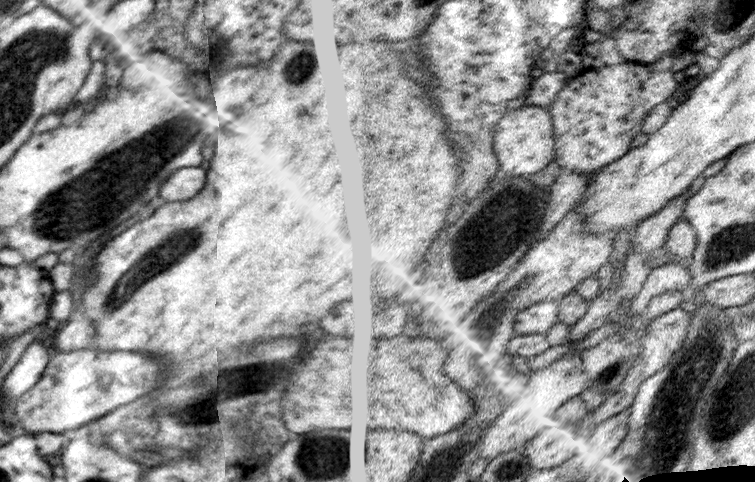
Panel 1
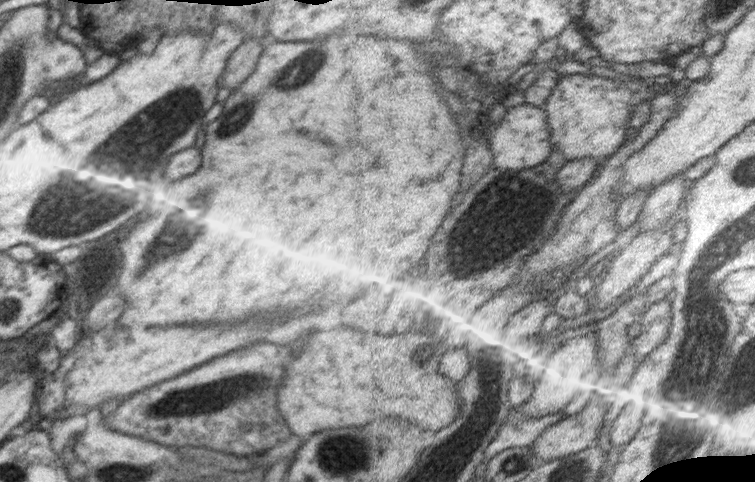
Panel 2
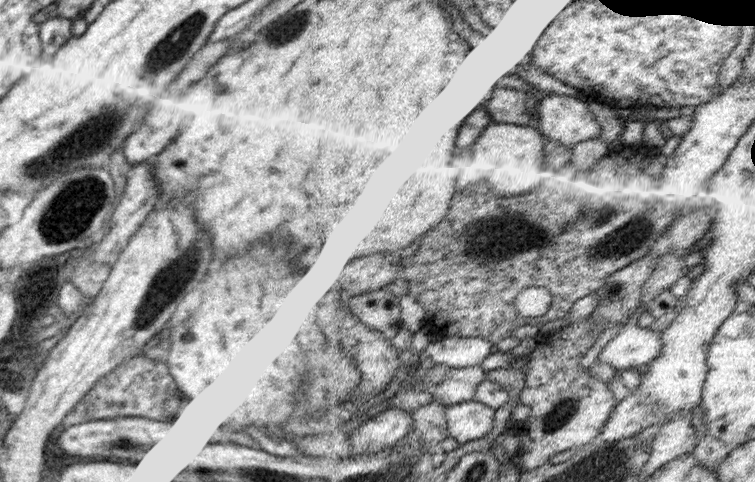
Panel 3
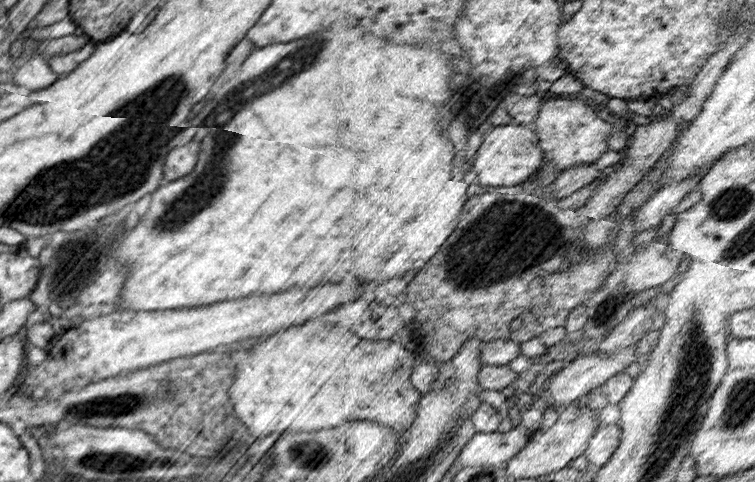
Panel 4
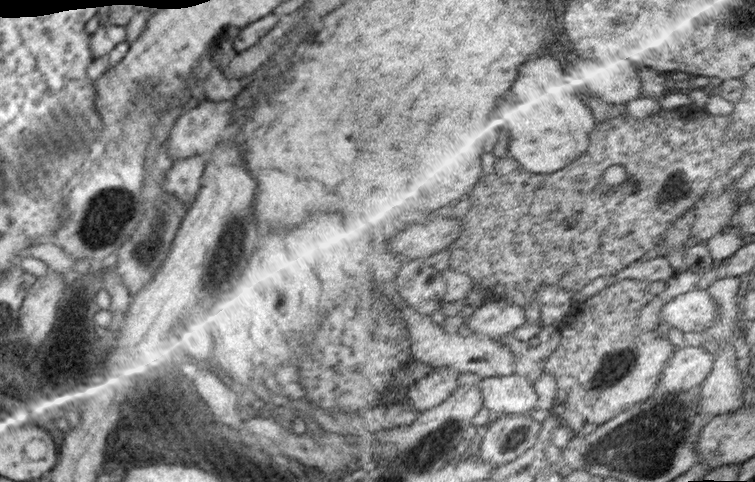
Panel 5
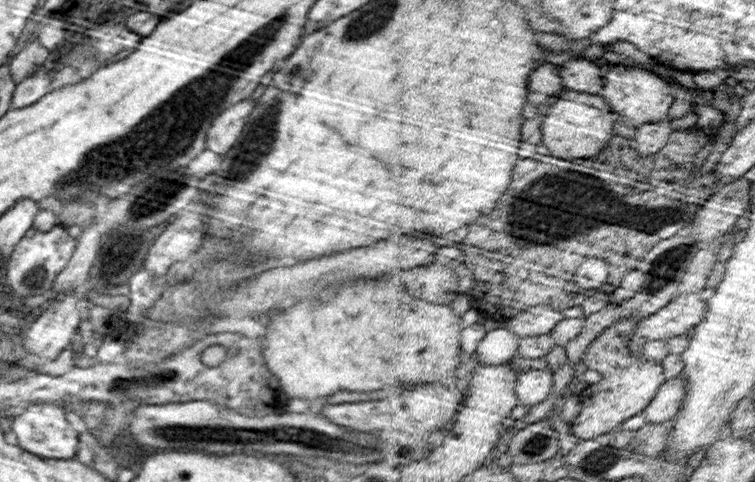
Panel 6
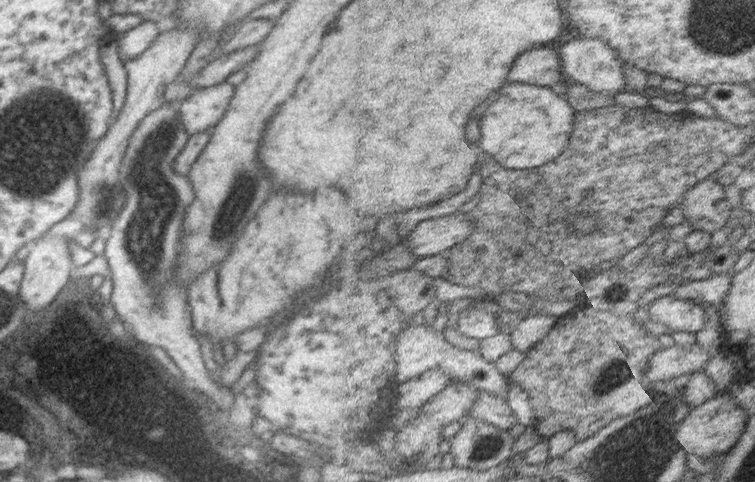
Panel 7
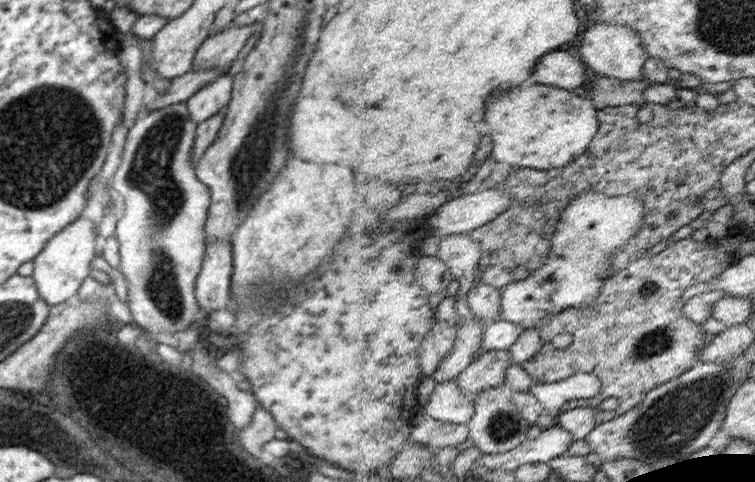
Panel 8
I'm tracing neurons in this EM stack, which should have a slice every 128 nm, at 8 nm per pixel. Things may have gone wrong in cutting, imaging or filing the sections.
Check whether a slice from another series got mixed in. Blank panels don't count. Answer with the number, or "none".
none

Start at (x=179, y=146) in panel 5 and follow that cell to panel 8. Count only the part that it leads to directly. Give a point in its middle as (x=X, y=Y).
(x=209, y=101)

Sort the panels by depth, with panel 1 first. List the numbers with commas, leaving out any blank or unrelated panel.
1, 2, 4, 6, 3, 5, 7, 8

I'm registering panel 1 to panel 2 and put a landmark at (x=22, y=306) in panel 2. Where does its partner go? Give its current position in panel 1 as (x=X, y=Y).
(x=8, y=312)

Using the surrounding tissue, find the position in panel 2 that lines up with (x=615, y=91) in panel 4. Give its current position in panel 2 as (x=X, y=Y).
(x=629, y=59)

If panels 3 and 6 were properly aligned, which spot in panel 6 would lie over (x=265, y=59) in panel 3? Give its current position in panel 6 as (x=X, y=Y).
(x=356, y=41)

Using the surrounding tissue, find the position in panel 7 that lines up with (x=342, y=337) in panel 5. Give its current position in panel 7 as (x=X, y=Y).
(x=321, y=345)

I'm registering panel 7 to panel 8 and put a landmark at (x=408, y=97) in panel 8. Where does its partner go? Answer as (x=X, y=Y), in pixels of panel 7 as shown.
(x=405, y=105)

